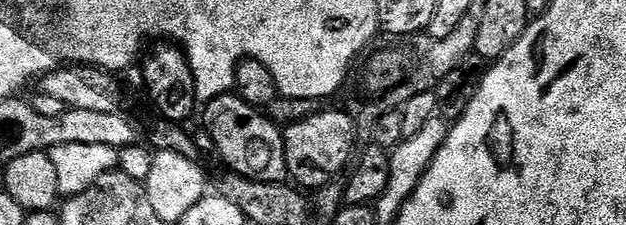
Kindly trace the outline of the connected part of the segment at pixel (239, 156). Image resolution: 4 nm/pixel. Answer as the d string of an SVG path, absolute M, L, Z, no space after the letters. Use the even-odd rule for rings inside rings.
M225 93L214 98L204 108L203 128L214 138L217 156L229 166L233 174L273 182L273 165L284 164L284 137L281 128L261 110L242 101L235 93Z

